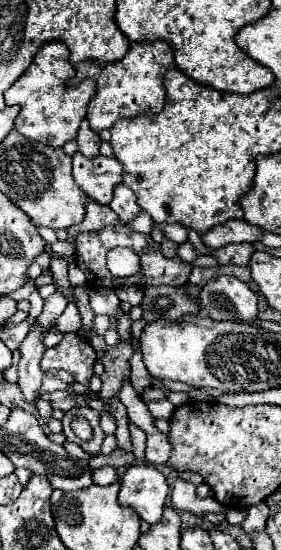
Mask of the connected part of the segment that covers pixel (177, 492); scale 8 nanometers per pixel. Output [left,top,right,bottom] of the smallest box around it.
[171,479,225,517]

